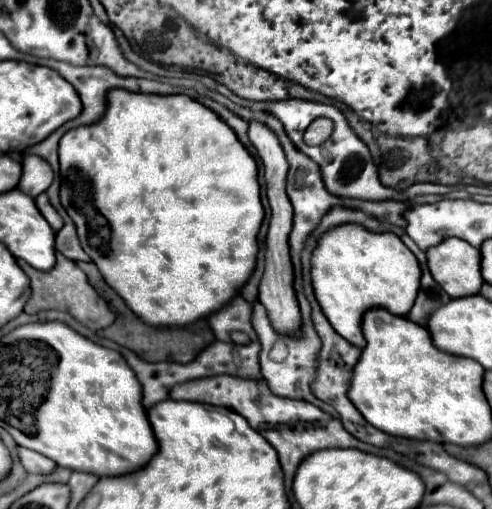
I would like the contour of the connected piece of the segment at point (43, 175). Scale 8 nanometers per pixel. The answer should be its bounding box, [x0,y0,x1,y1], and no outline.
[18,155,54,197]

